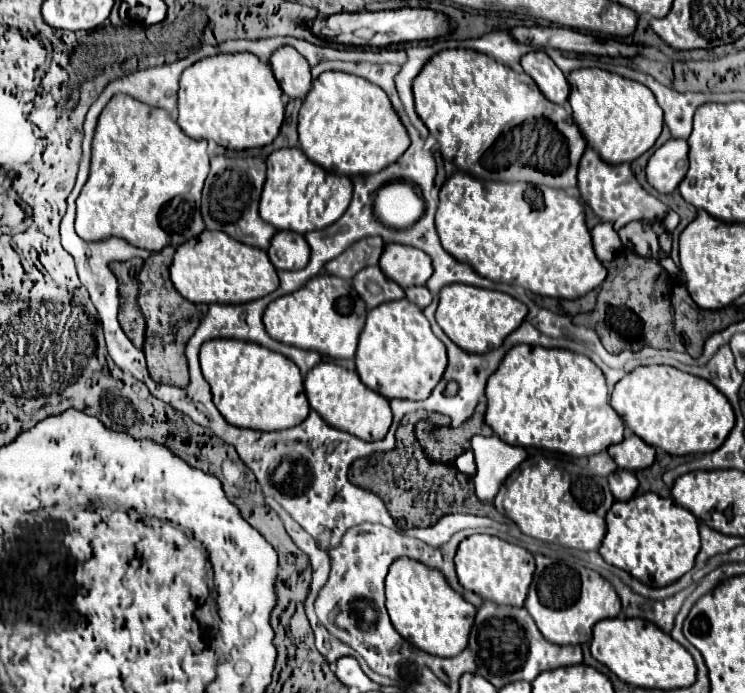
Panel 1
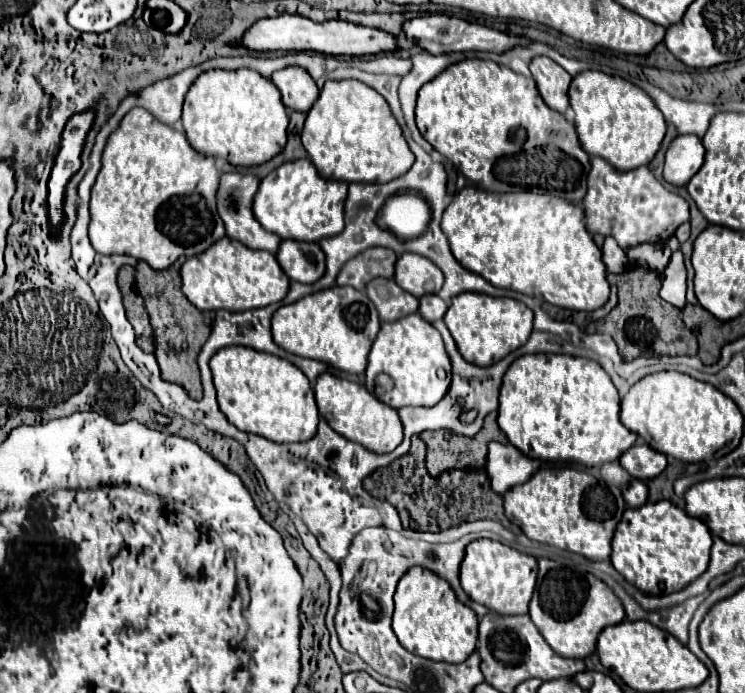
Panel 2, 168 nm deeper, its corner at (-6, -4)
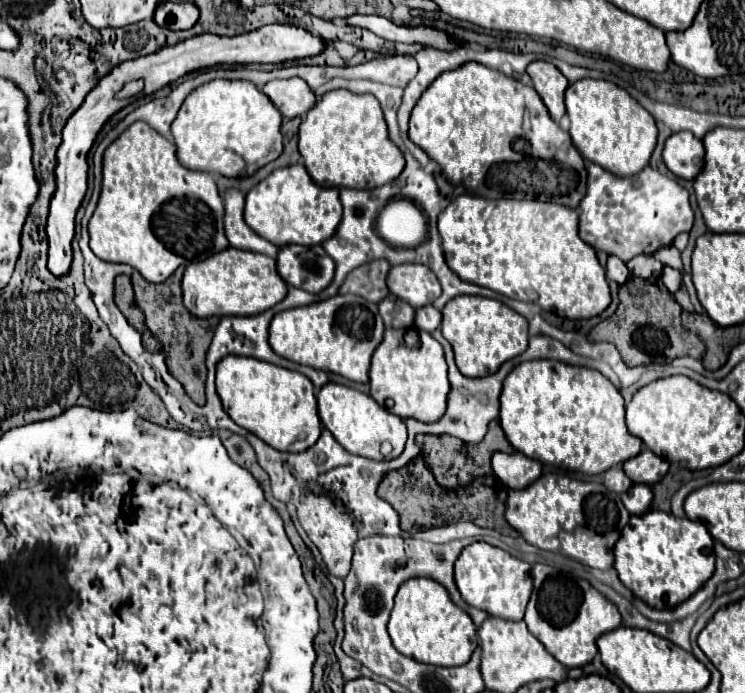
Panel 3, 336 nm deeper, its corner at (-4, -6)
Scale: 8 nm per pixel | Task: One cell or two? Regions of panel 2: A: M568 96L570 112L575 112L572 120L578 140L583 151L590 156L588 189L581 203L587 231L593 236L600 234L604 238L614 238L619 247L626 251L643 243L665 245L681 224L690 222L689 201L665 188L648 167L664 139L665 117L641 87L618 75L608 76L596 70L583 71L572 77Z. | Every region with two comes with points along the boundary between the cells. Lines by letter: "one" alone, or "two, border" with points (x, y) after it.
A: two, border (590, 157), (598, 156), (605, 159), (620, 171), (626, 171), (640, 165), (647, 165)

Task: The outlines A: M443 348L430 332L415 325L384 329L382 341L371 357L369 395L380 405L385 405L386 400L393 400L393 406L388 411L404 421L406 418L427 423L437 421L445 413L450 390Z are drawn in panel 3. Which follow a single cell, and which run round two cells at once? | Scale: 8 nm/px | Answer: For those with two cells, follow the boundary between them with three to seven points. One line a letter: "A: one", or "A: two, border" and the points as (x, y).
A: one

